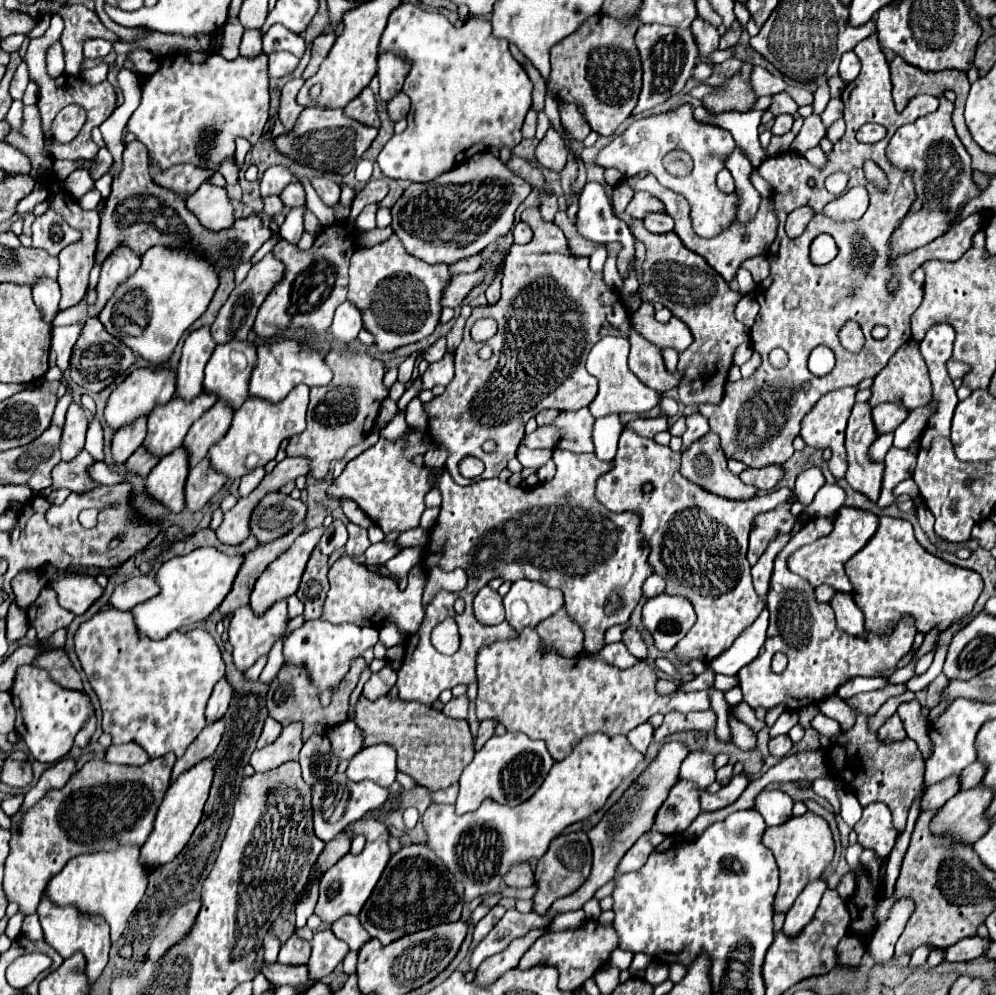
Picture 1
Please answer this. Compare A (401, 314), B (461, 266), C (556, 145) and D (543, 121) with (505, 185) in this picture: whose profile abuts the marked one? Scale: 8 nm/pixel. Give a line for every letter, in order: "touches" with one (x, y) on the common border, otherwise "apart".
A: touches (418, 257)
B: touches (466, 257)
C: apart
D: apart

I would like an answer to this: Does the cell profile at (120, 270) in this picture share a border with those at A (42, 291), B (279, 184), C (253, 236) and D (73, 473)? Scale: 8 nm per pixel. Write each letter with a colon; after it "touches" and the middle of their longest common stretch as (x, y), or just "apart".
A: apart
B: apart
C: touches (117, 248)
D: apart

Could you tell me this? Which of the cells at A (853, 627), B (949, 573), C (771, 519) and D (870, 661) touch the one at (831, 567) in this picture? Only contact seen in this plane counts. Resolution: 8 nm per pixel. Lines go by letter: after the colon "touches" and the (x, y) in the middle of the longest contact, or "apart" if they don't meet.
A: touches (844, 591)
B: touches (857, 552)
C: apart
D: touches (803, 546)

